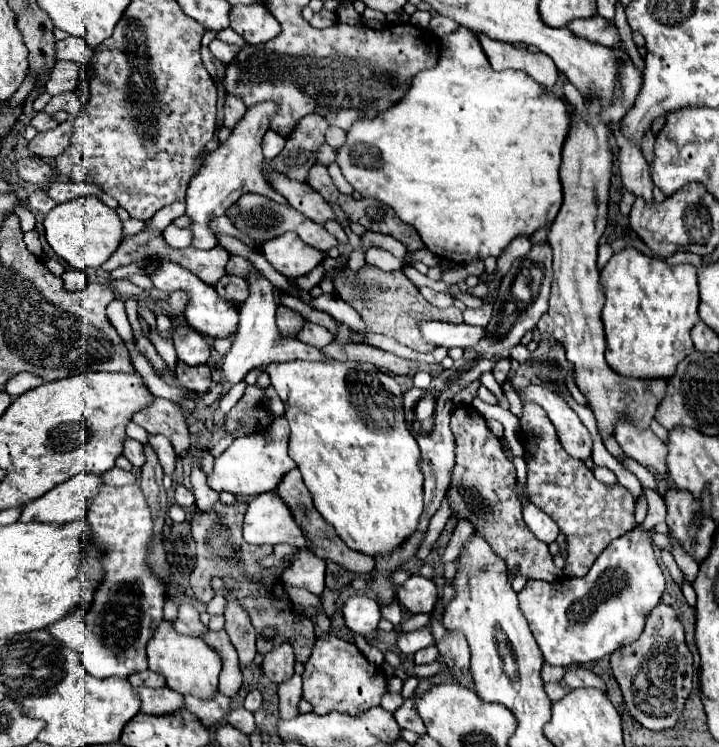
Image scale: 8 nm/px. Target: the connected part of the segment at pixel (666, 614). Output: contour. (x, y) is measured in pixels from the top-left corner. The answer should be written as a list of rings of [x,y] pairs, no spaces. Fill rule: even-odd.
[[[660,603],[646,617],[644,631],[634,641],[634,647],[630,645],[614,651],[614,655],[610,655],[610,665],[622,689],[624,703],[630,715],[642,727],[650,731],[664,731],[672,729],[678,723],[684,711],[684,703],[692,691],[694,665],[692,665],[692,653],[684,643],[684,627],[670,605]]]

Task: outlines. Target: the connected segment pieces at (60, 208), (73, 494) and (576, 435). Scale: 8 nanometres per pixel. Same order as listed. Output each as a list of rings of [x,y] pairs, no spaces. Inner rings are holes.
[[[78,197],[56,205],[44,219],[44,235],[58,257],[76,269],[100,267],[122,241],[122,221],[98,197]]]
[[[80,473],[62,485],[56,485],[36,501],[24,505],[20,521],[38,521],[38,523],[72,523],[86,515],[86,503],[90,503],[90,495],[98,491],[102,479],[96,475]]]
[[[528,385],[518,389],[518,395],[524,403],[536,403],[546,411],[548,419],[556,427],[560,443],[572,457],[586,459],[592,453],[592,437],[588,429],[558,393],[548,391],[542,385]]]

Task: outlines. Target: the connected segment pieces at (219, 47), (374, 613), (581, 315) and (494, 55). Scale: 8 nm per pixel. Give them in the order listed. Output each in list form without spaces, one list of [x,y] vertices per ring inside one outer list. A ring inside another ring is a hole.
[[[214,39],[208,47],[210,47],[210,53],[212,53],[218,61],[222,61],[222,63],[230,63],[230,61],[234,59],[234,55],[238,53],[238,49],[240,49],[240,47],[236,47],[236,45],[222,43],[220,39]]]
[[[352,595],[342,607],[344,625],[358,635],[374,633],[380,617],[380,603],[368,595]]]
[[[586,101],[588,119],[572,119],[570,133],[562,149],[560,179],[564,187],[564,203],[556,215],[548,241],[554,251],[554,279],[550,293],[550,309],[538,321],[538,329],[550,333],[564,345],[566,359],[574,365],[576,385],[586,395],[596,415],[602,437],[614,435],[614,423],[620,415],[630,417],[640,427],[648,427],[658,403],[666,393],[666,379],[630,379],[616,373],[604,359],[606,335],[600,319],[604,307],[604,287],[596,267],[598,239],[606,227],[608,189],[612,177],[612,131],[600,119],[602,103]]]
[[[476,33],[482,51],[486,53],[490,65],[496,71],[502,69],[520,69],[524,73],[528,73],[534,81],[552,87],[556,77],[558,77],[558,69],[554,67],[554,61],[548,55],[542,53],[532,53],[528,49],[522,47],[514,47],[510,43],[502,43],[502,41],[494,41],[488,39],[482,33]]]

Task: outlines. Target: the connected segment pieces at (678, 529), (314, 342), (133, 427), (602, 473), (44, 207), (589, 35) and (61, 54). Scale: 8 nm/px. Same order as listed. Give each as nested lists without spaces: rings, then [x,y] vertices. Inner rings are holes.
[[[670,487],[664,493],[664,501],[668,507],[668,529],[686,549],[686,531],[690,529],[690,519],[698,515],[698,501],[694,499],[694,495],[690,495],[690,491],[682,491],[676,487]]]
[[[306,321],[304,327],[302,327],[300,333],[298,333],[298,339],[300,339],[302,343],[308,343],[308,345],[312,345],[312,347],[322,349],[322,347],[324,347],[326,343],[330,343],[334,337],[330,335],[330,331],[328,331],[326,327],[320,327],[320,325],[316,325],[316,323]]]
[[[134,421],[128,423],[128,427],[126,427],[126,435],[132,437],[132,439],[138,439],[140,443],[146,443],[146,441],[148,441],[148,433],[146,433],[142,427],[138,427]]]
[[[595,466],[593,474],[596,479],[606,485],[614,485],[618,482],[615,474],[605,467]]]
[[[36,191],[30,195],[30,207],[36,209],[36,211],[42,211],[42,213],[48,213],[56,203],[46,195],[46,191]]]
[[[594,15],[588,19],[574,19],[566,25],[576,37],[586,39],[590,43],[598,43],[604,47],[614,47],[618,43],[618,31],[614,23],[606,23],[604,17]]]
[[[68,37],[56,43],[56,55],[58,59],[76,61],[80,67],[86,67],[86,63],[92,57],[92,49],[80,37]]]

